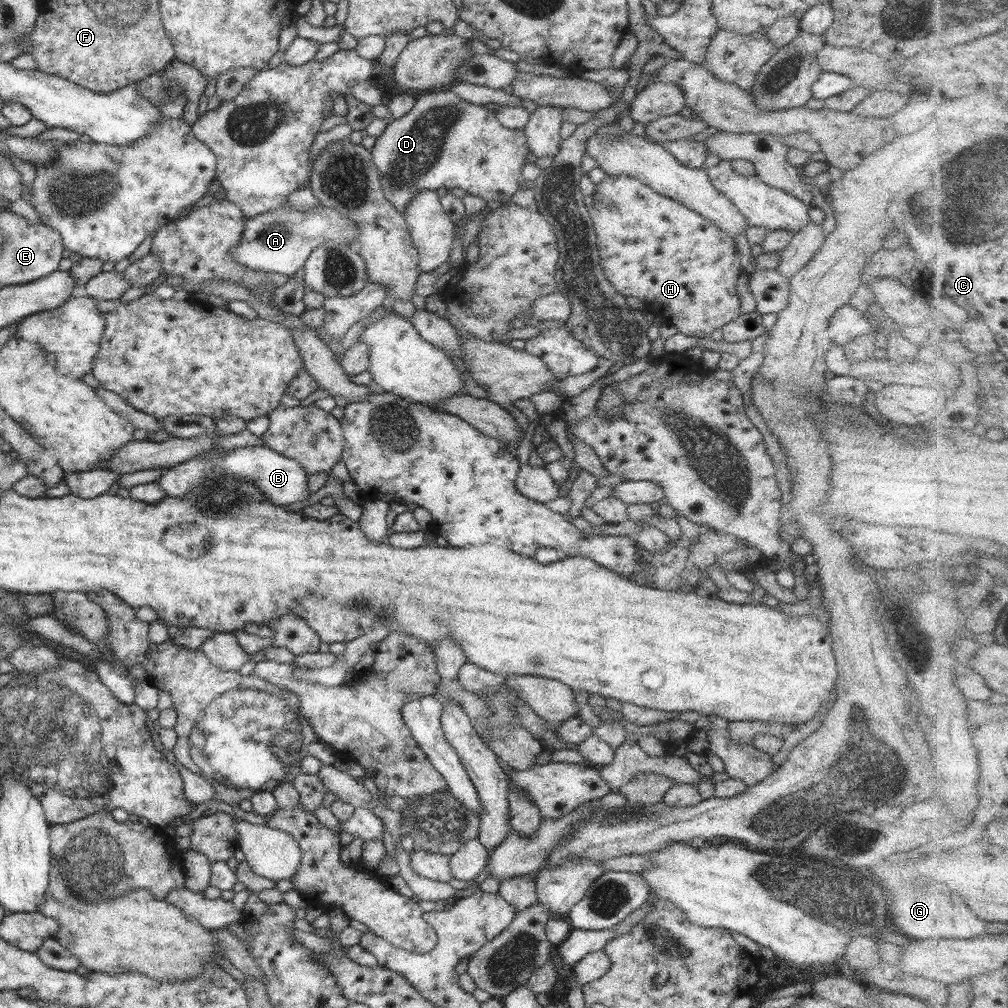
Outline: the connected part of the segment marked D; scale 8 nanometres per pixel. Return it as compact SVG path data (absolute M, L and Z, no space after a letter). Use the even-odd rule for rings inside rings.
M440 91L440 92L427 92L424 95L420 95L417 98L417 102L412 108L411 112L408 112L400 119L396 119L394 122L388 124L385 131L377 138L375 145L372 149L372 162L374 166L378 168L378 176L380 176L380 184L386 200L402 213L404 208L408 206L408 202L422 190L430 190L436 192L444 192L447 189L460 188L460 190L466 190L466 194L472 196L479 196L486 202L491 200L497 200L501 203L510 200L512 195L520 188L523 187L524 176L522 176L522 168L527 161L527 154L530 152L528 146L526 146L527 138L523 129L510 129L502 126L498 123L494 111L488 111L485 106L477 106L469 104L468 102L459 98L459 96L452 91Z

